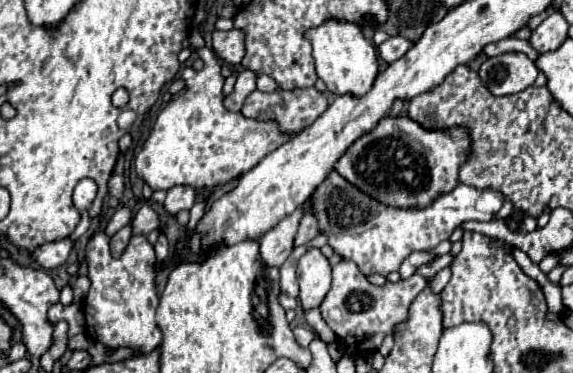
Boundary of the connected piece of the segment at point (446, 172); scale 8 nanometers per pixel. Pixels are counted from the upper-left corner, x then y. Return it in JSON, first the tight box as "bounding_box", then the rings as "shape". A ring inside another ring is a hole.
{"bounding_box":[336,116,470,206],"shape":[[[410,116],[398,118],[382,118],[378,126],[358,138],[348,152],[336,162],[336,172],[342,174],[352,186],[358,186],[370,198],[378,198],[378,202],[386,202],[386,206],[430,206],[438,194],[446,194],[446,190],[454,190],[458,186],[458,170],[462,162],[470,156],[470,132],[464,126],[450,126],[446,130],[426,130],[418,126]]]}

